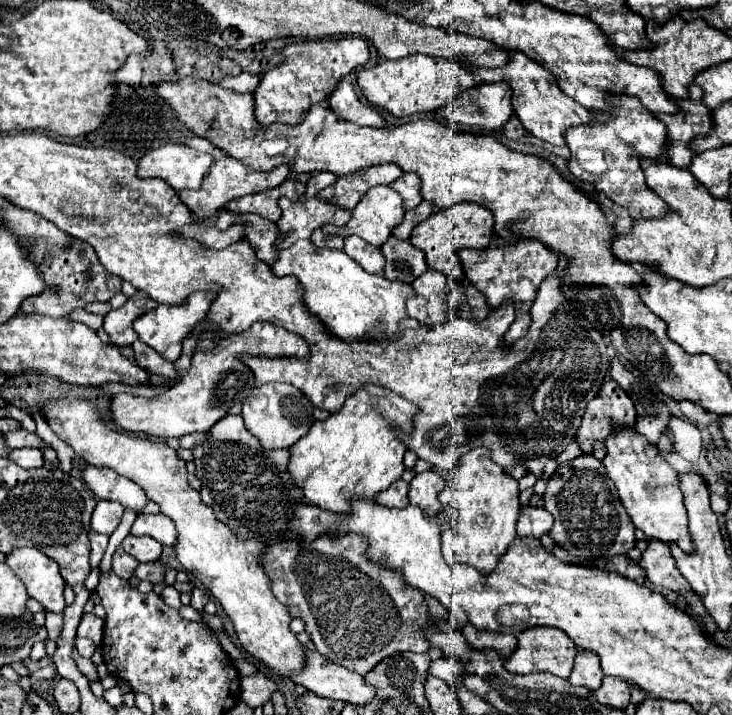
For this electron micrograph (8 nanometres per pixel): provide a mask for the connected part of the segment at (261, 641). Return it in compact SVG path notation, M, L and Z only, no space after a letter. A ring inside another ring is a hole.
M55 399L47 405L45 415L57 437L69 443L83 461L129 477L147 493L151 501L161 507L161 513L157 515L137 515L131 535L149 535L163 546L175 545L179 563L191 571L221 603L223 611L235 625L241 647L251 657L281 677L289 677L303 667L305 647L289 631L289 611L271 593L269 579L261 567L263 545L257 539L239 539L233 535L233 529L215 517L213 509L201 501L199 491L191 489L187 481L187 465L179 459L175 449L105 425L89 401Z

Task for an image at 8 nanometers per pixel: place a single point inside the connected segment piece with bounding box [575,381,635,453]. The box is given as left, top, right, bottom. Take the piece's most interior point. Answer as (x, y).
(612, 407)

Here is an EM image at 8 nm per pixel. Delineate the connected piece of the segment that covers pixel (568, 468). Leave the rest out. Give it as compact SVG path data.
M579 455L571 463L559 467L543 495L543 507L553 515L555 525L551 529L551 539L561 547L589 545L597 547L599 555L613 549L613 555L627 553L635 547L635 527L625 507L619 501L617 489L609 479L601 461L593 455Z

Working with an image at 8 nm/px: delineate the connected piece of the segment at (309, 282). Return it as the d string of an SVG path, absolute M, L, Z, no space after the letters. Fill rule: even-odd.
M309 239L297 241L289 249L277 249L279 261L271 267L277 275L295 275L305 289L309 311L341 339L383 339L397 333L397 323L407 317L405 301L413 297L413 287L401 281L389 281L383 275L371 275L361 269L345 251L317 251Z

